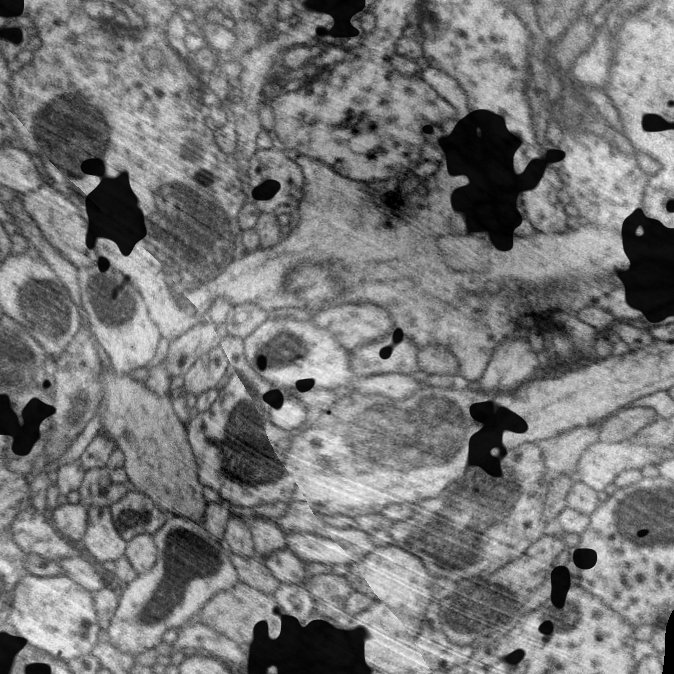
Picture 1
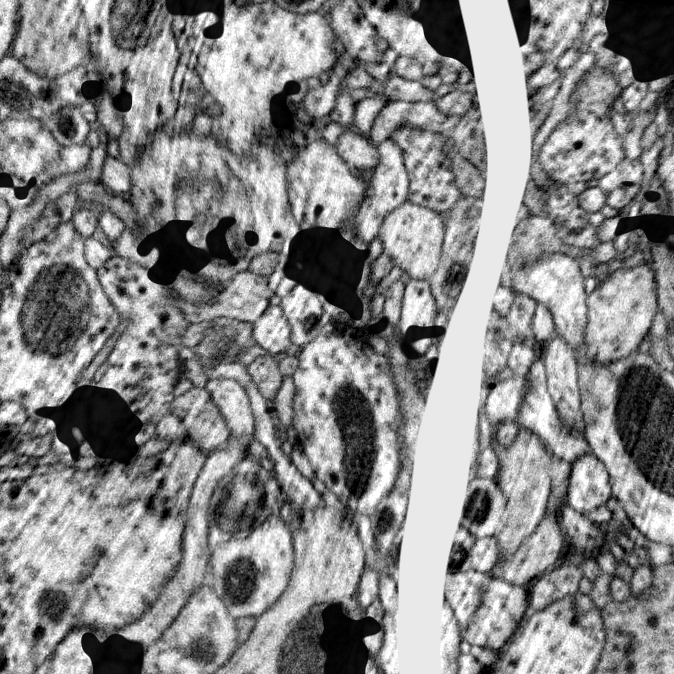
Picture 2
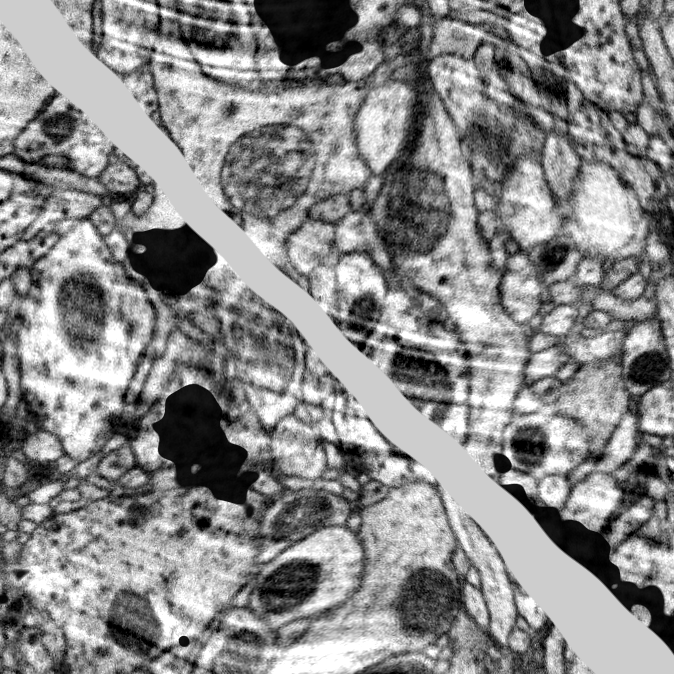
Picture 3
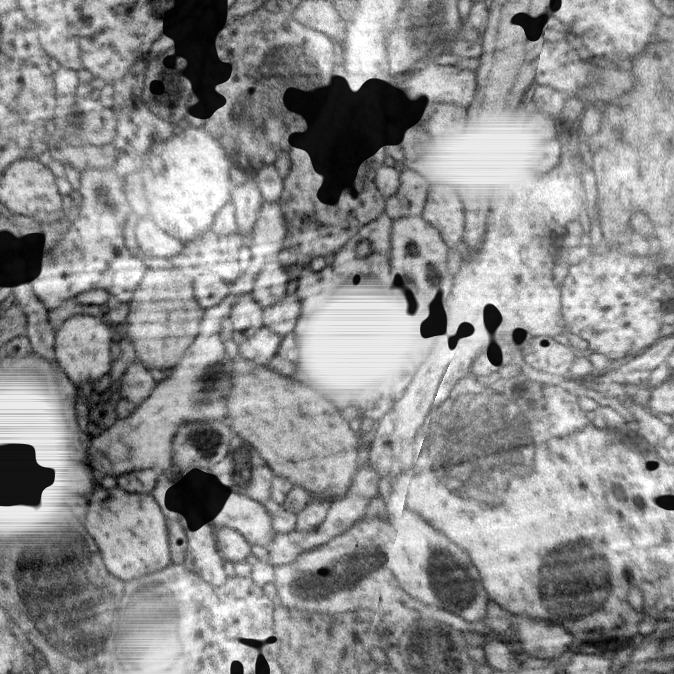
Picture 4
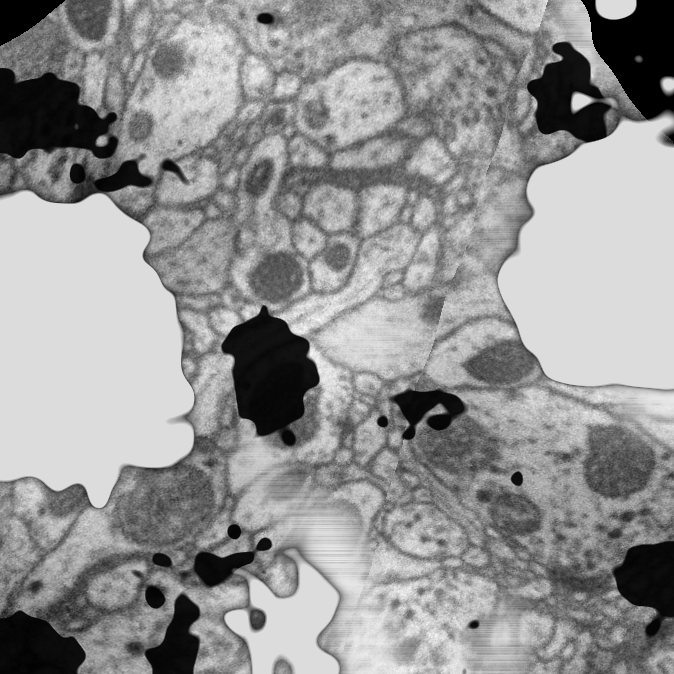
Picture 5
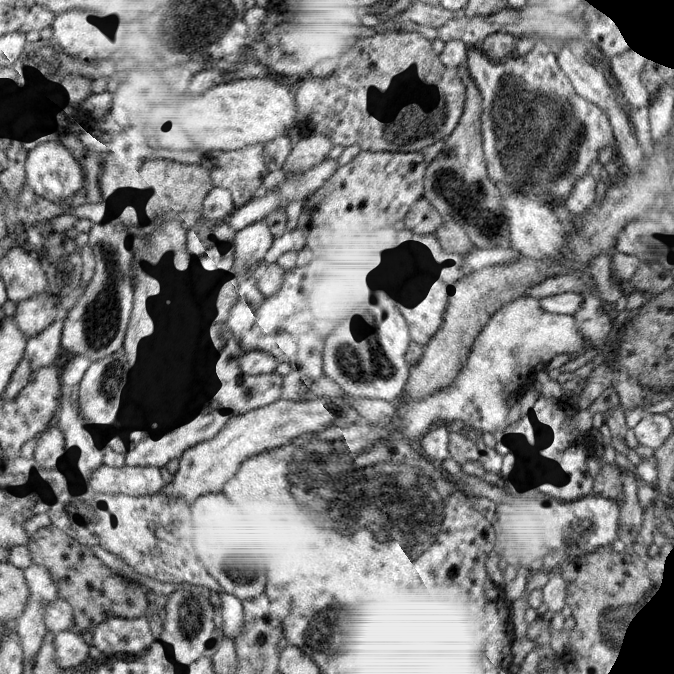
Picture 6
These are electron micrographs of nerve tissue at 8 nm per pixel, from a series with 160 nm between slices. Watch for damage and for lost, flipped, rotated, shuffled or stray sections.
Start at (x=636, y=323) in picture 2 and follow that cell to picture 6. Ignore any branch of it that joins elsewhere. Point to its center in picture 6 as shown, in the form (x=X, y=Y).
(x=85, y=37)

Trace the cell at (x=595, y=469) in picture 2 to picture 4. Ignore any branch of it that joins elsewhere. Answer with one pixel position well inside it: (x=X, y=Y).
(x=83, y=345)

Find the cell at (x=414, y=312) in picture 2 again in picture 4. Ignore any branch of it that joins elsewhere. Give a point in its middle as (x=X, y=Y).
(x=269, y=286)

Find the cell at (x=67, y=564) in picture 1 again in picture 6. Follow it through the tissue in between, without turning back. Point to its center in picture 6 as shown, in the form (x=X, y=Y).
(x=42, y=348)

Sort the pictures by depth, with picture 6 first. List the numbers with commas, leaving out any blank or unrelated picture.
6, 4, 1, 5, 3, 2

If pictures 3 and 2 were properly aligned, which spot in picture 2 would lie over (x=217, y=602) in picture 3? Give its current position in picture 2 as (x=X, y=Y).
(x=165, y=595)

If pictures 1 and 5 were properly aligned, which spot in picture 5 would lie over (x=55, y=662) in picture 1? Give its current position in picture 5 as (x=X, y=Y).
(x=312, y=68)

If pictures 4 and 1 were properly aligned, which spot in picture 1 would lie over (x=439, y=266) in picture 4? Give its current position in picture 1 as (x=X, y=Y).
(x=293, y=313)

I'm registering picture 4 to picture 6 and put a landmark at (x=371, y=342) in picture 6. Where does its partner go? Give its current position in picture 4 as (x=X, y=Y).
(x=428, y=266)

